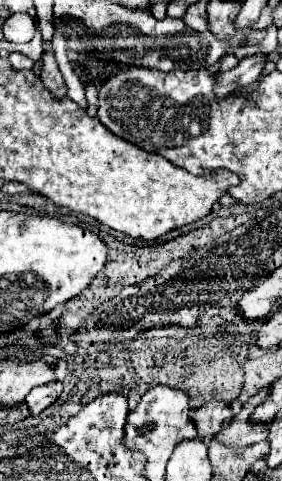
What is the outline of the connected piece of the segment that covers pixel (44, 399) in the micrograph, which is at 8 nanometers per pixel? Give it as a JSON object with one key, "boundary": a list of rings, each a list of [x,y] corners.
{"boundary":[[[51,381],[51,383],[45,383],[41,387],[35,387],[25,397],[25,403],[27,403],[31,415],[39,415],[43,409],[53,405],[59,399],[61,391],[63,391],[63,383],[59,383],[59,381]]]}

